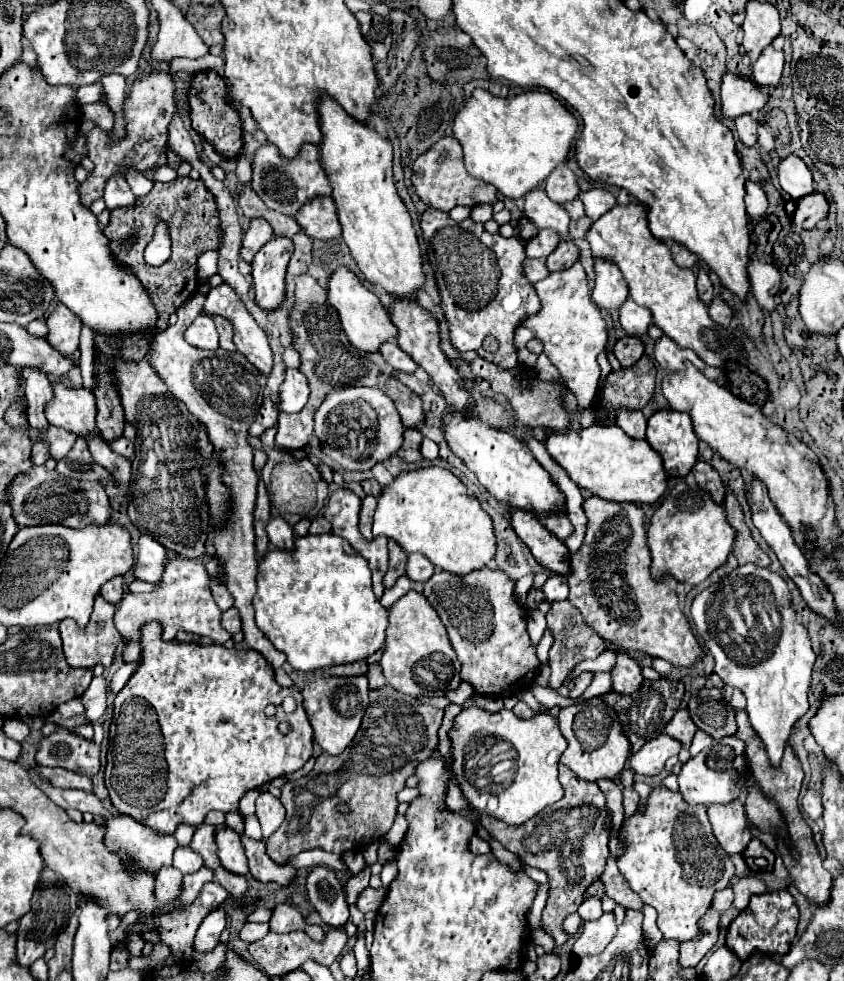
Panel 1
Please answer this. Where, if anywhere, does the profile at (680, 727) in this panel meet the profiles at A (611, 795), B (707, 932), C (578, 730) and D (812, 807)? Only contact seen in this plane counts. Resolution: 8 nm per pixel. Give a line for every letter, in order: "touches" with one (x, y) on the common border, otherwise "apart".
A: apart
B: apart
C: apart
D: apart

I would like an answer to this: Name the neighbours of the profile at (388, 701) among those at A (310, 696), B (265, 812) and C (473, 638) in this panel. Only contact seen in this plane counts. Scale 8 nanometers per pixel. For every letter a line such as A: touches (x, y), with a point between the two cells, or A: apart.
A: touches (357, 730)
B: touches (282, 821)
C: apart

